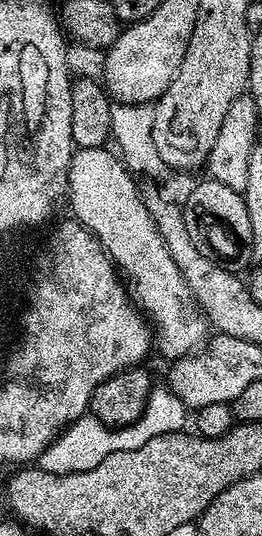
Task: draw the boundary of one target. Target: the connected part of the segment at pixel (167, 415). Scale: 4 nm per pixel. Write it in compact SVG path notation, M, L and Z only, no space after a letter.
M153 387L148 397L148 406L143 416L139 416L133 424L127 424L125 428L107 428L100 423L95 416L85 414L80 419L68 425L60 433L56 441L49 445L42 457L42 468L45 472L51 473L53 468L60 468L60 477L64 476L64 468L85 468L98 466L110 454L115 452L133 452L138 446L150 442L150 438L162 436L166 432L179 432L185 426L184 415L186 410L183 405L177 404L171 391L167 387Z

